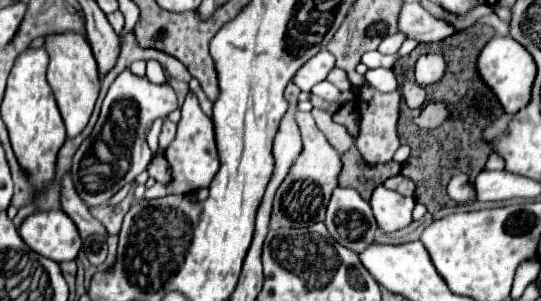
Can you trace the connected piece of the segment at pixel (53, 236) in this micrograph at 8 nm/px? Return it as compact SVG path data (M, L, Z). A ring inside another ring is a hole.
M43 211L29 215L19 235L39 255L47 255L57 263L73 261L81 249L81 237L65 211Z

